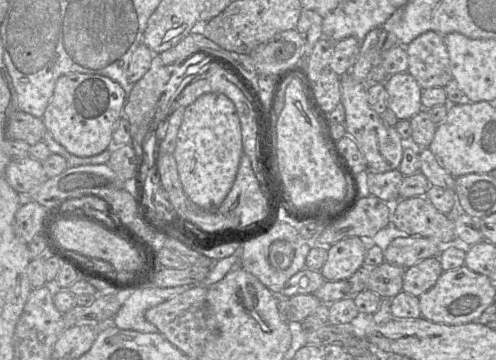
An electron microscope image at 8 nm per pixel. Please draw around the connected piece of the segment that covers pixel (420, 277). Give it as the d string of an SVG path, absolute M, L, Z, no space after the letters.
M437 256L426 258L405 269L402 291L419 297L436 283L442 272Z

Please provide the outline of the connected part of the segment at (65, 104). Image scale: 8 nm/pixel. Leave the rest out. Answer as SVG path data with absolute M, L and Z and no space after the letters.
M68 73L57 80L53 96L41 118L47 134L63 146L68 154L95 156L111 146L113 131L123 116L126 100L125 90L109 77Z

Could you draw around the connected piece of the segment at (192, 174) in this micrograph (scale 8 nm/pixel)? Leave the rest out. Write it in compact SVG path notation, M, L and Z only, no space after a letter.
M207 93L187 106L174 151L185 194L203 209L215 209L231 190L243 154L242 132L234 103L224 94Z

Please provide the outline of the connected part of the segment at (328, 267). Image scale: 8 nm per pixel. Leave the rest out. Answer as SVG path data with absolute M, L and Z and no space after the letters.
M345 237L328 249L325 264L320 273L326 281L340 281L352 276L362 267L368 248L366 239Z

